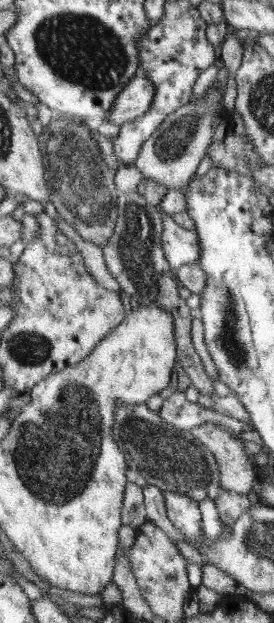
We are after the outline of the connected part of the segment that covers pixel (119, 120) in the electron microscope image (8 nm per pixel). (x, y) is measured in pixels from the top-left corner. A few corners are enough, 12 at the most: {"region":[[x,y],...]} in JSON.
{"region":[[143,69],[113,101],[109,123],[122,126],[154,101]]}

